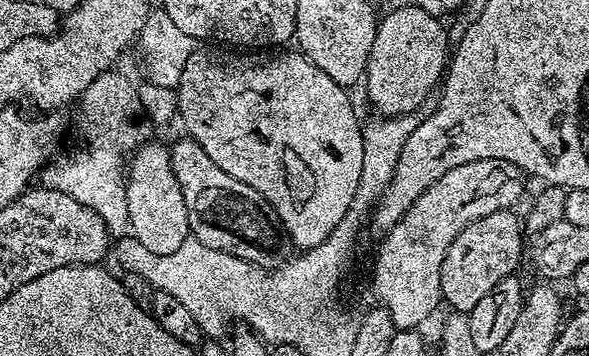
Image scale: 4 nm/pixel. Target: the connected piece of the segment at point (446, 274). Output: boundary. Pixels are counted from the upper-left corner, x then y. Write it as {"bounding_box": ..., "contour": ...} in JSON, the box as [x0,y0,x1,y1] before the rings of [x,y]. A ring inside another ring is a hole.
{"bounding_box":[440,209,526,314],"contour":[[[498,209],[490,215],[469,223],[456,236],[454,243],[450,243],[440,267],[440,296],[443,304],[449,305],[447,307],[449,310],[468,314],[485,295],[490,295],[490,291],[498,287],[498,283],[502,283],[517,272],[515,269],[520,265],[520,256],[523,253],[525,256],[526,245],[524,249],[525,234],[522,232],[521,218],[519,216],[516,218],[514,214],[512,209]]]}

